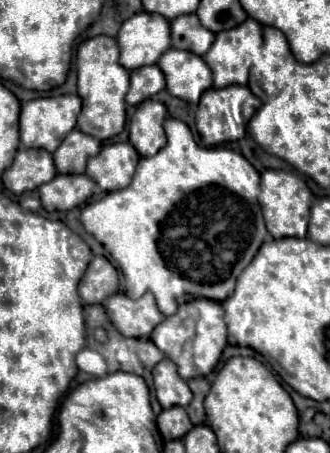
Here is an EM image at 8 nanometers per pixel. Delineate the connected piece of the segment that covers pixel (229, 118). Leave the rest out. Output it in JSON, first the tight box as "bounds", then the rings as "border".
{"bounds":[195,86,261,146],"border":[[[227,86],[227,88],[211,88],[207,90],[199,101],[199,110],[195,114],[195,126],[201,134],[203,146],[218,146],[225,142],[229,144],[235,140],[241,140],[245,136],[245,128],[249,118],[259,108],[261,100],[253,96],[253,92],[247,86]]]}

